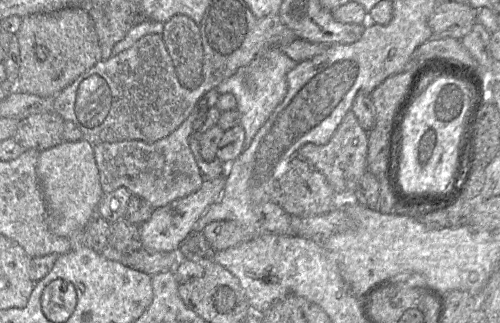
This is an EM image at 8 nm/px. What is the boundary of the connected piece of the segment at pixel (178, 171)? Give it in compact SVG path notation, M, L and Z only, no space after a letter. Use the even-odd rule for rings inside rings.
M216 88L207 92L198 100L183 123L158 141L147 143L140 140L126 140L95 145L94 154L103 194L125 187L132 195L146 200L152 208L158 208L198 190L203 180L189 147L189 137L194 121L201 118L210 108L216 107L220 96Z

